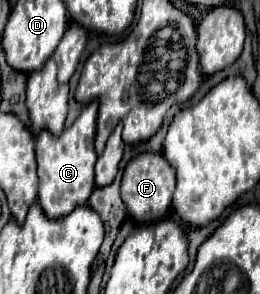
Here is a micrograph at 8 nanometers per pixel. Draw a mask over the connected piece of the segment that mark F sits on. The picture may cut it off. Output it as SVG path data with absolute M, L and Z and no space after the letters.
M143 152L135 156L123 170L121 198L127 206L127 212L139 222L155 222L163 218L163 214L171 204L173 190L175 190L175 172L159 152Z

